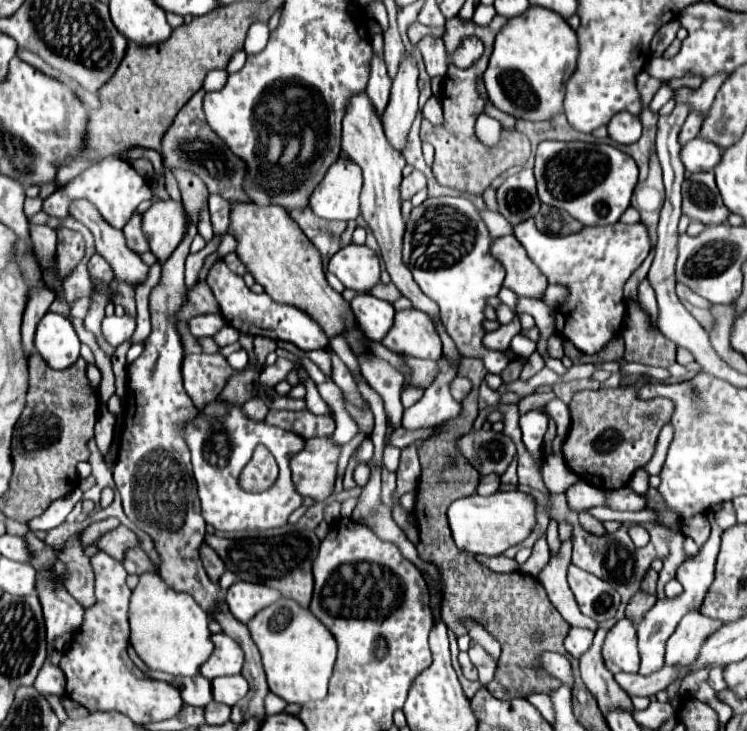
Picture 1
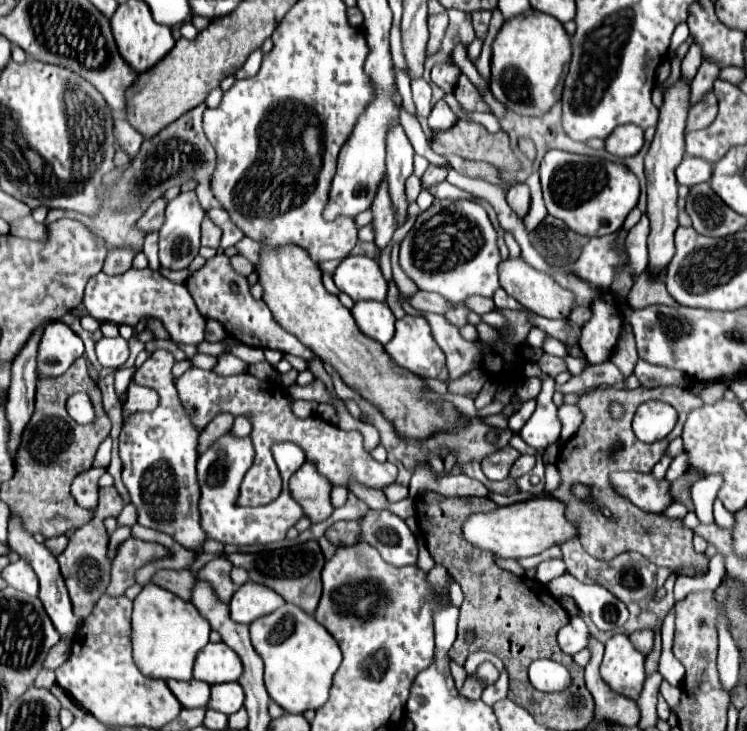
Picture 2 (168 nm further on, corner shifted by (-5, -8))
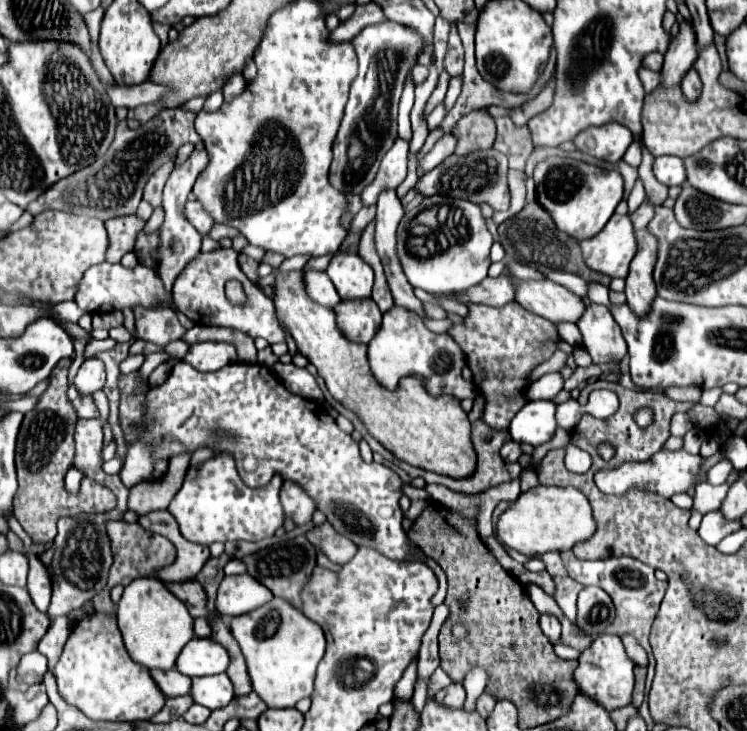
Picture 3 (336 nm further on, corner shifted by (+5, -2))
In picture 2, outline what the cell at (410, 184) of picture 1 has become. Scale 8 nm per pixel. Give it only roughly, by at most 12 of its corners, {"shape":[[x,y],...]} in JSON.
{"shape":[[430,164],[422,176],[426,186],[446,180],[448,168]]}

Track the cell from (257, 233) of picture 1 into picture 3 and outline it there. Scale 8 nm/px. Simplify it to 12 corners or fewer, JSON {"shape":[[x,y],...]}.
{"shape":[[276,270],[278,322],[382,446],[452,478],[474,472],[458,398],[414,376],[378,384],[368,346]]}

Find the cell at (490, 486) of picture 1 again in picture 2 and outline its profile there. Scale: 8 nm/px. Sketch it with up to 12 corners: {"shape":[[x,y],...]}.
{"shape":[[524,454],[514,462],[510,476],[530,472],[536,464],[536,458]]}

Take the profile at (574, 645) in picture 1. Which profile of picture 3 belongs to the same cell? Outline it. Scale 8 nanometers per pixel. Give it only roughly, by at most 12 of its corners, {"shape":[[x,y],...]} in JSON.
{"shape":[[542,614],[540,628],[552,644],[560,640],[560,622]]}

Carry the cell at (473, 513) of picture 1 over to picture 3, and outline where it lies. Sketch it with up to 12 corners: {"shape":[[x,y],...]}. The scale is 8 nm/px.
{"shape":[[536,486],[496,522],[526,556],[568,550],[594,534],[586,496]]}

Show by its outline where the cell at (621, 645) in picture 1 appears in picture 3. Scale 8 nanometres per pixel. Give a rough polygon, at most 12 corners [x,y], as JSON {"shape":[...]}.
{"shape":[[600,634],[578,658],[580,692],[606,710],[632,702],[634,662]]}

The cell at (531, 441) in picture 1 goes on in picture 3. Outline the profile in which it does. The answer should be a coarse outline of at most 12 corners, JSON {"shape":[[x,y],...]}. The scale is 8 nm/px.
{"shape":[[526,402],[510,422],[516,442],[540,446],[556,430],[556,404]]}

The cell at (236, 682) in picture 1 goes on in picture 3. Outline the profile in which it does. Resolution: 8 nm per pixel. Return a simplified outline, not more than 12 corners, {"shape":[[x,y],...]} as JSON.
{"shape":[[228,674],[194,678],[196,704],[218,710],[232,702]]}

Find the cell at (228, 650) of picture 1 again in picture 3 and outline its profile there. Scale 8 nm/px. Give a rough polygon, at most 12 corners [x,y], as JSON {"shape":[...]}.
{"shape":[[192,638],[176,668],[194,678],[226,672],[230,656],[212,638]]}

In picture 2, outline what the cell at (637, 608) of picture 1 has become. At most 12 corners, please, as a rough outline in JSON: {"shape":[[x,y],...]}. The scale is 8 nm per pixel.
{"shape":[[650,630],[630,634],[630,642],[644,656],[654,646],[654,634]]}

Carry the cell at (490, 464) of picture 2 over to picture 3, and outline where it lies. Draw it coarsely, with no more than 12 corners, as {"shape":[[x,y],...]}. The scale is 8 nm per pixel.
{"shape":[[504,442],[500,456],[504,462],[516,462],[522,454],[520,444]]}

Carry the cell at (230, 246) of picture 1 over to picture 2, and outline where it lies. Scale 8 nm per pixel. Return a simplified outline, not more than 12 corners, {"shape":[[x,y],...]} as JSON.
{"shape":[[242,238],[236,244],[242,256],[260,262],[262,246],[252,238]]}

